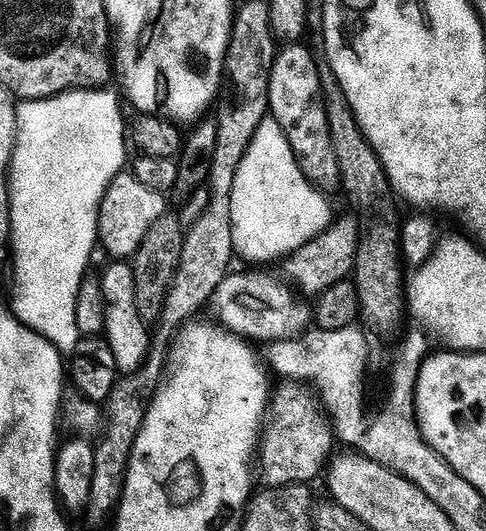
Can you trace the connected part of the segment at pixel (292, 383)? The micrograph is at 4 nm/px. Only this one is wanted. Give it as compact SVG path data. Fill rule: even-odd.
M287 378L278 388L274 389L272 398L270 399L269 425L264 427L262 433L262 442L259 446L259 464L261 460L261 470L259 478L267 488L281 488L283 486L291 486L293 484L306 485L312 483L319 472L326 467L327 461L330 459L330 452L335 445L335 435L332 423L329 421L328 415L318 400L318 397L309 395L309 387L306 383L297 381L293 378Z

